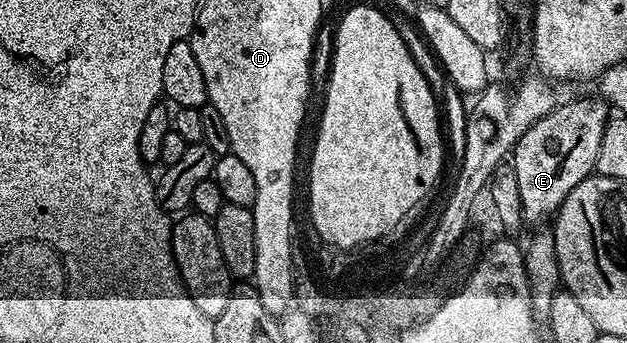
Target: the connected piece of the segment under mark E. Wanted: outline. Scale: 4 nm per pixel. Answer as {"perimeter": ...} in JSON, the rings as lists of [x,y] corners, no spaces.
{"perimeter":[[[602,99],[595,100],[571,100],[568,104],[560,103],[547,116],[541,118],[535,124],[529,126],[516,141],[513,147],[513,155],[509,163],[515,168],[518,193],[521,198],[522,223],[539,224],[543,219],[554,217],[559,211],[563,200],[578,184],[595,172],[597,162],[597,150],[601,150],[601,136],[605,134],[605,126],[609,119],[609,108]]]}

